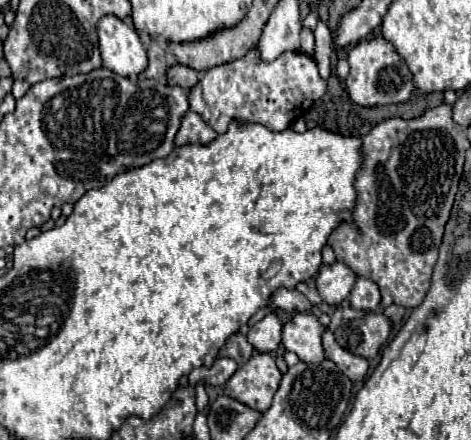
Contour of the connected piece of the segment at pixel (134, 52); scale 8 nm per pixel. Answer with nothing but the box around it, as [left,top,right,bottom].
[98,16,146,78]

